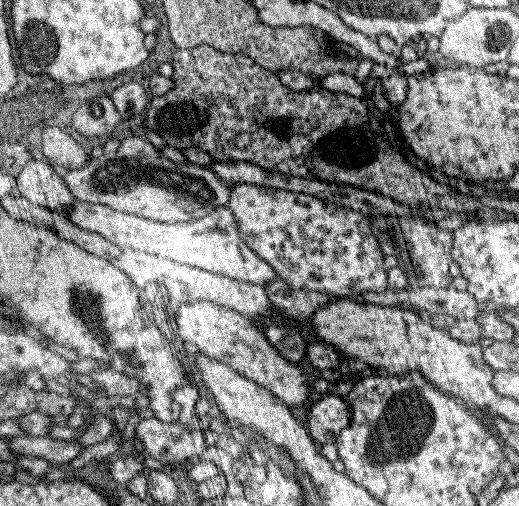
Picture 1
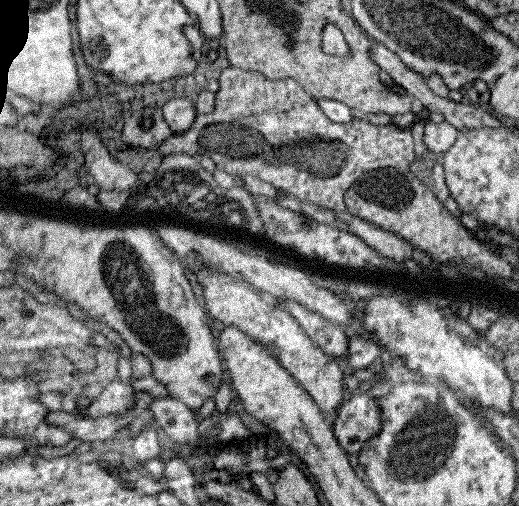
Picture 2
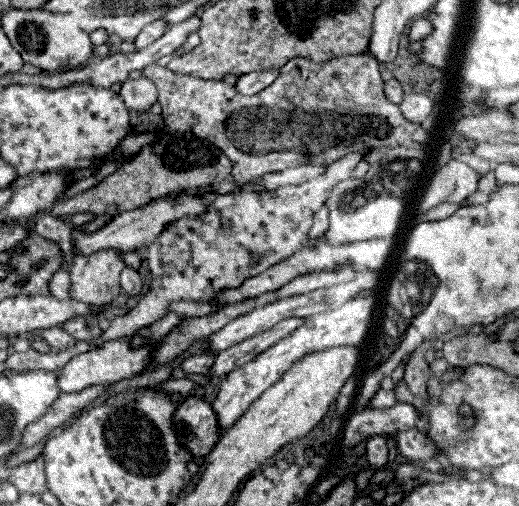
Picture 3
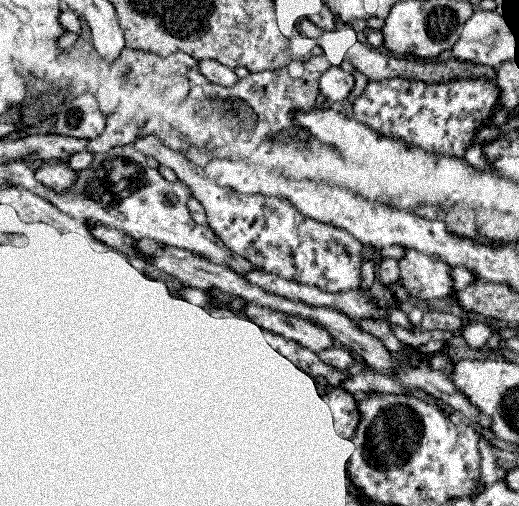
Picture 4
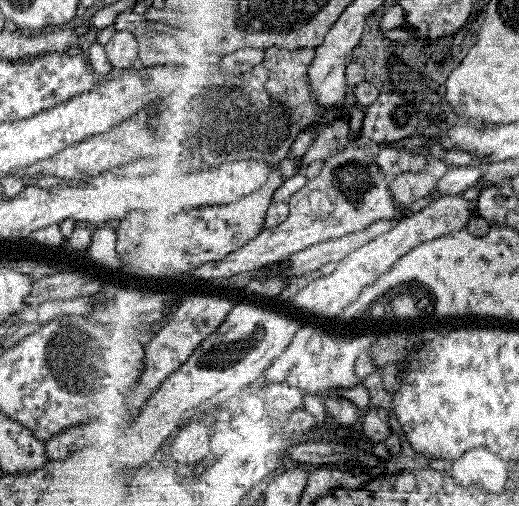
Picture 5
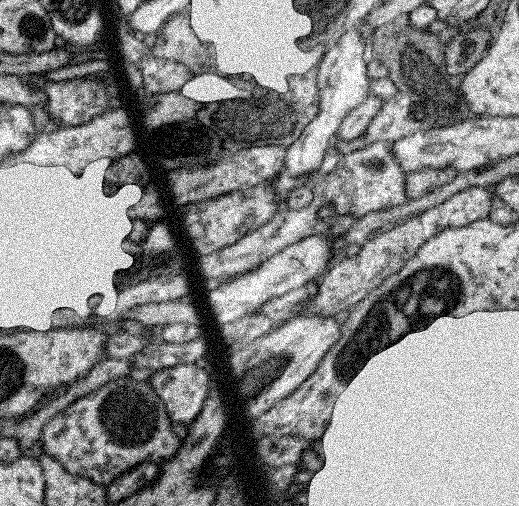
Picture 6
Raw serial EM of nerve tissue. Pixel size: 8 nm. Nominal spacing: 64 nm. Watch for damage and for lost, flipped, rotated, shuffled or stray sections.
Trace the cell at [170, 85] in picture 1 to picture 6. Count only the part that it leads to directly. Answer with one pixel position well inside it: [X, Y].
[375, 71]

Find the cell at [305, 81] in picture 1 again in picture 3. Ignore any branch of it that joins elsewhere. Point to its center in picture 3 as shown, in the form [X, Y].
[249, 84]

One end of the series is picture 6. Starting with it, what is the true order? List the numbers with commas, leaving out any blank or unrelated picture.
6, 5, 4, 3, 2, 1

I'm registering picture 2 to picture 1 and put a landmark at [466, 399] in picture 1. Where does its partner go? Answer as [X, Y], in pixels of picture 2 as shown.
[491, 415]

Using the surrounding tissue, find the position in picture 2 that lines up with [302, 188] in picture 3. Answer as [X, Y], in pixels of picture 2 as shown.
[276, 208]

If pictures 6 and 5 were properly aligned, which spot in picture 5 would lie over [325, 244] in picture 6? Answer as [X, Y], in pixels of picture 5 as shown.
[302, 260]

